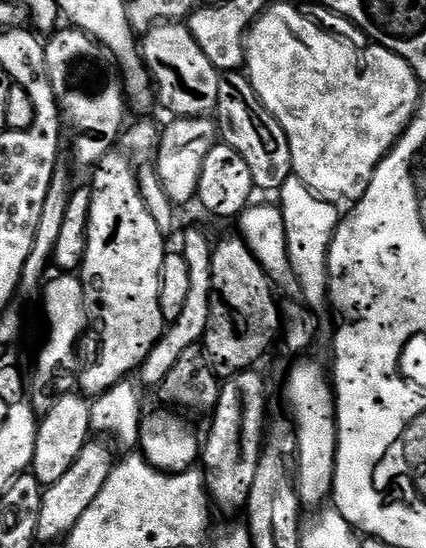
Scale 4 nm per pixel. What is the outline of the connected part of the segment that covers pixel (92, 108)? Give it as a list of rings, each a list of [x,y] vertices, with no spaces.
[[[71,26],[61,27],[51,35],[51,38],[44,44],[44,57],[63,123],[67,127],[69,124],[80,135],[72,144],[72,152],[76,155],[78,163],[94,166],[107,152],[113,151],[114,142],[119,141],[126,127],[124,111],[127,113],[130,105],[126,99],[122,73],[116,61],[100,47],[97,40],[93,40],[91,36]]]

